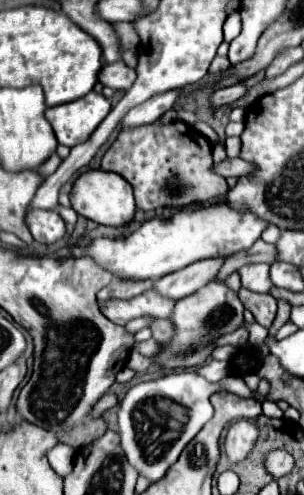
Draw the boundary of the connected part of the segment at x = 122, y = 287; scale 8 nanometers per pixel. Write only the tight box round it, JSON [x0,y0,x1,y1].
[98,279,154,303]

